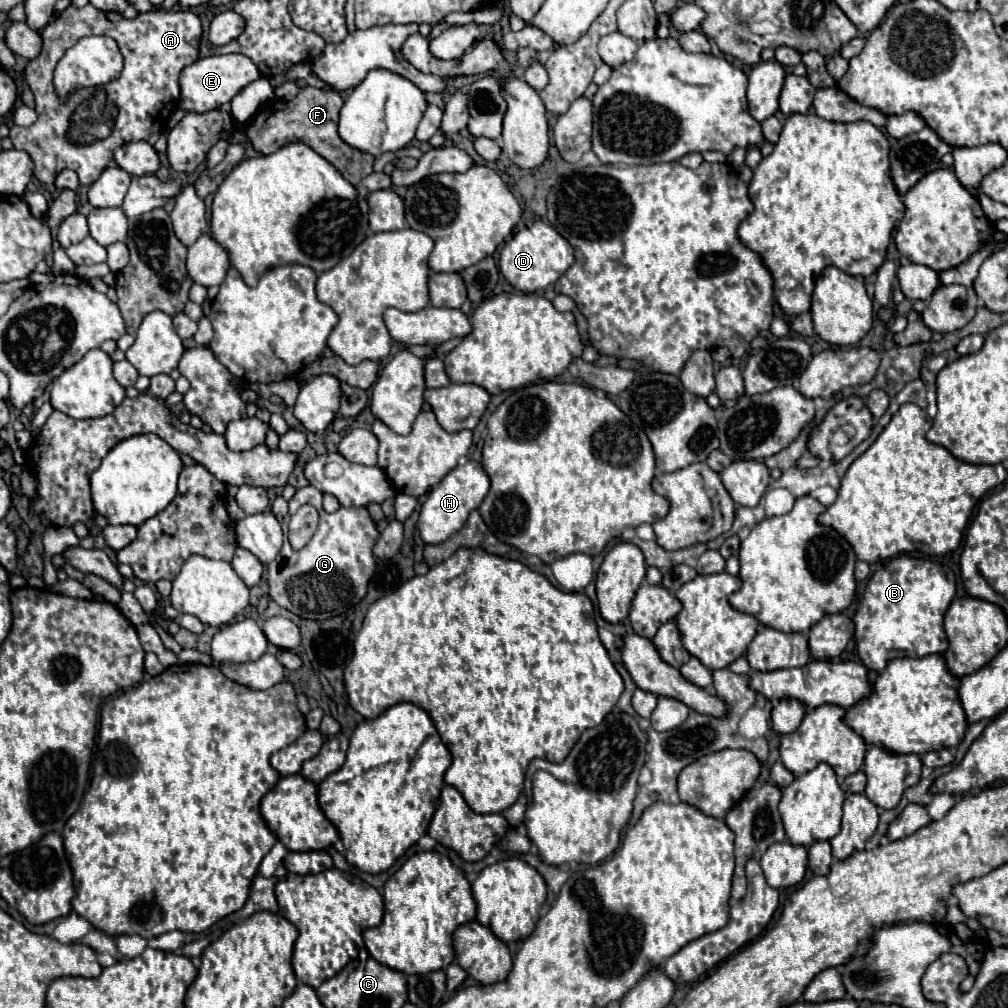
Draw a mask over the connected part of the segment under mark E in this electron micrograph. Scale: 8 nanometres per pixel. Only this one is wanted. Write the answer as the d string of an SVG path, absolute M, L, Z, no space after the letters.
M240 53L198 59L190 67L186 67L180 75L180 93L182 93L180 107L192 113L206 113L206 111L218 109L220 105L230 103L232 97L240 93L240 89L244 89L244 85L250 85L256 79L260 79L260 71L248 57Z

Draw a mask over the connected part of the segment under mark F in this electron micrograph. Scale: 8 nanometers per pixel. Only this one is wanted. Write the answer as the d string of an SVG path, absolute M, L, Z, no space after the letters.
M306 87L300 89L300 93L292 101L284 99L272 99L260 107L254 121L248 125L246 133L254 145L254 149L262 155L276 153L280 147L292 141L302 141L308 147L312 147L318 155L322 155L326 161L330 161L352 185L360 183L364 177L372 173L374 157L350 147L344 143L338 135L338 113L342 109L344 101L334 89L314 89Z

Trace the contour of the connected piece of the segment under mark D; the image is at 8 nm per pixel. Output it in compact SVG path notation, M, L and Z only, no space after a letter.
M536 221L532 227L520 229L514 233L510 241L500 251L500 271L506 277L506 281L516 287L522 293L536 293L546 289L548 285L556 283L556 279L572 265L574 261L574 249L544 221Z

